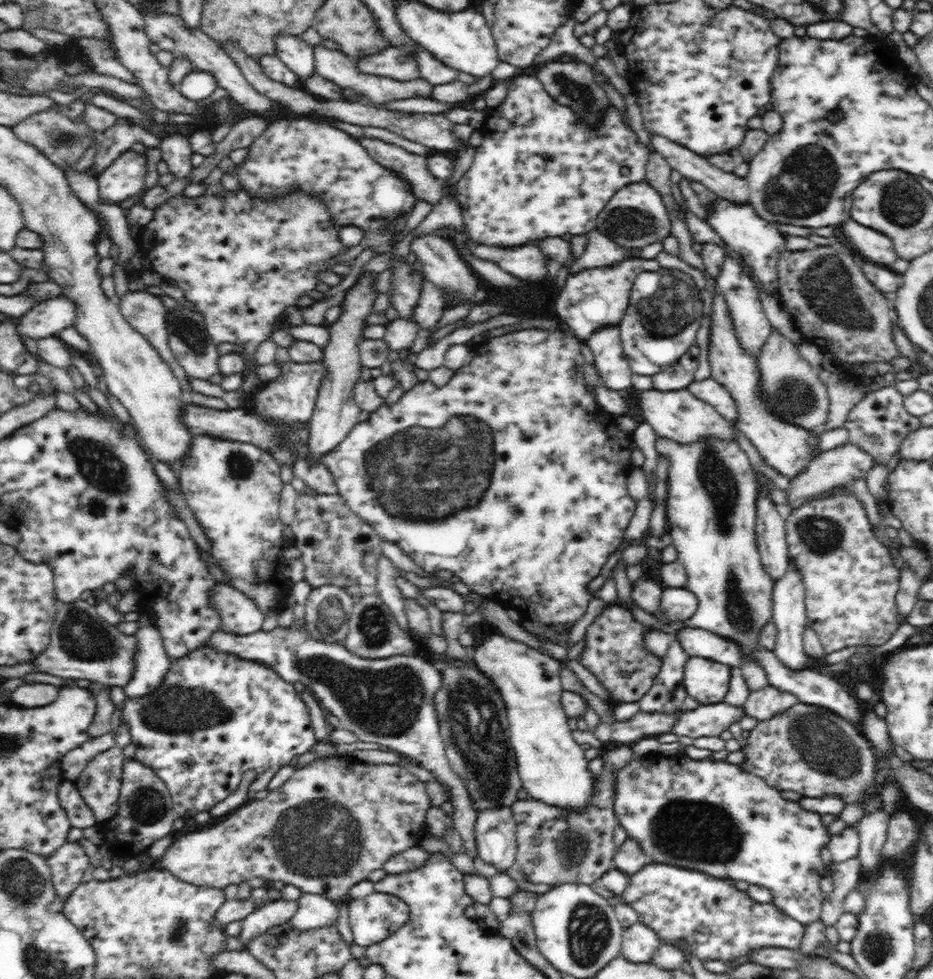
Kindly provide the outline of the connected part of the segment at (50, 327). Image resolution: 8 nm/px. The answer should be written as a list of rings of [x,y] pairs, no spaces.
[[[58,296],[36,304],[32,310],[20,317],[17,334],[40,340],[46,336],[57,336],[62,329],[73,326],[76,307],[70,299]]]

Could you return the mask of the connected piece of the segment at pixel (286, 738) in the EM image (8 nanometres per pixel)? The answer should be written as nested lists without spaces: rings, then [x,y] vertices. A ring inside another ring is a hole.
[[[201,645],[194,648],[190,654],[182,656],[182,658],[172,659],[170,669],[166,672],[162,685],[158,686],[152,694],[146,694],[142,698],[126,698],[124,700],[123,723],[130,728],[132,744],[136,747],[137,752],[135,760],[151,768],[153,772],[166,784],[173,800],[173,810],[182,818],[195,816],[198,812],[206,812],[212,806],[216,806],[218,802],[228,798],[238,790],[242,776],[248,770],[256,772],[254,782],[250,784],[248,795],[254,798],[256,793],[268,789],[272,778],[275,778],[277,770],[280,767],[290,764],[293,758],[300,757],[302,754],[308,753],[315,745],[316,736],[311,726],[311,715],[309,714],[307,704],[302,700],[300,693],[296,692],[295,686],[286,682],[273,668],[268,668],[265,664],[260,664],[255,660],[246,660],[229,652],[220,652],[212,650],[209,646]]]

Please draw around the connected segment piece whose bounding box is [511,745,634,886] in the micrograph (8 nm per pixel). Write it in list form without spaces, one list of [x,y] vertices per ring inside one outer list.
[[[621,745],[620,748],[603,749],[601,758],[604,761],[604,772],[602,776],[596,777],[594,794],[581,813],[534,799],[518,799],[511,806],[517,824],[518,852],[515,867],[521,870],[528,882],[550,886],[566,882],[591,885],[613,868],[613,859],[617,852],[612,839],[617,824],[614,810],[615,783],[620,768],[630,763],[634,755],[629,746]]]

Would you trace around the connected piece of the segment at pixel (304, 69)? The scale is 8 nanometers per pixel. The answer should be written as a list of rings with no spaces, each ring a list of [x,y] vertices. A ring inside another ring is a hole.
[[[279,35],[276,41],[278,58],[300,78],[306,80],[314,74],[314,51],[303,36]]]

